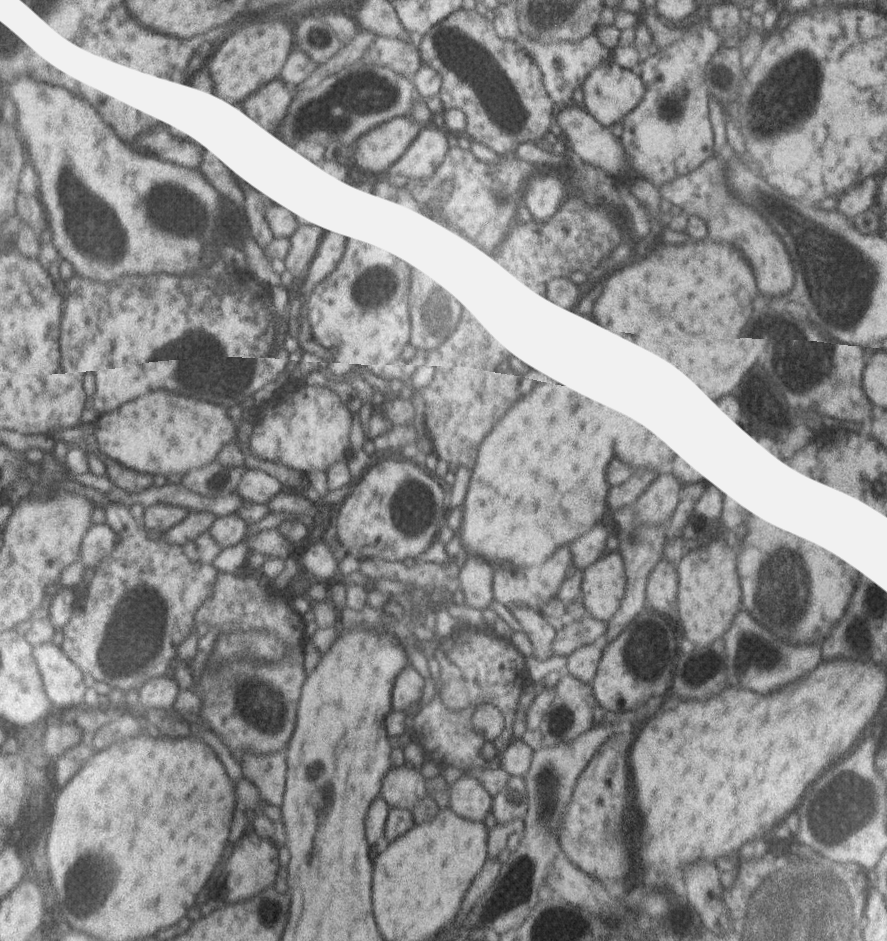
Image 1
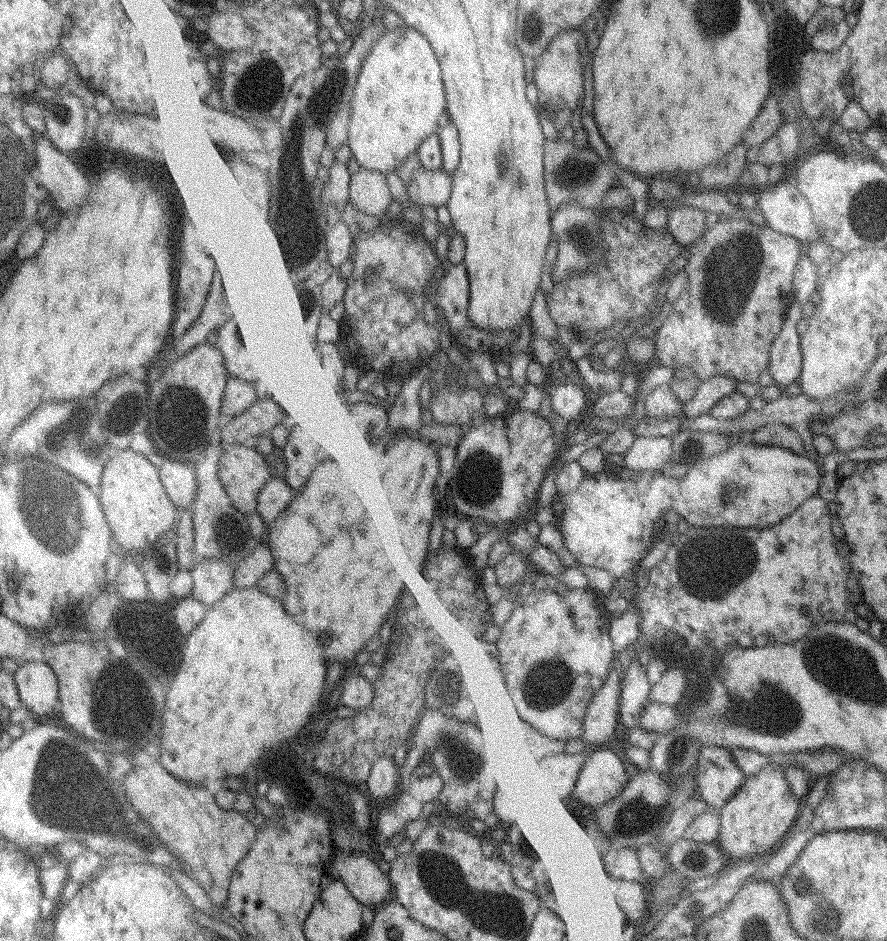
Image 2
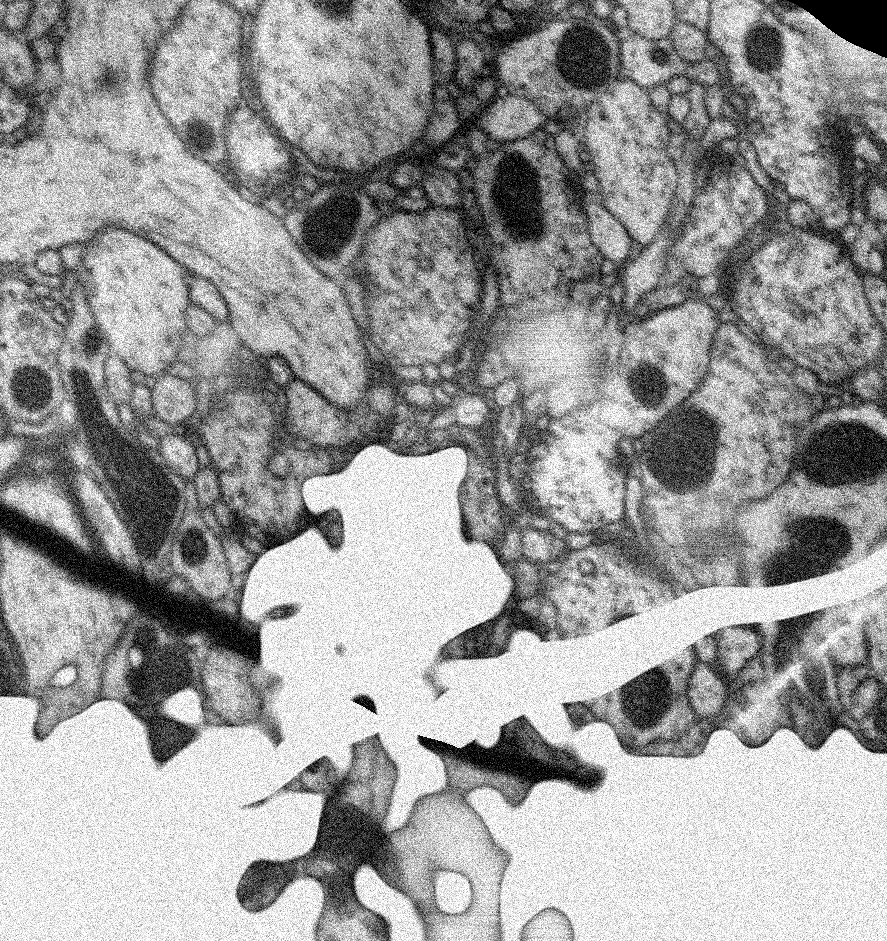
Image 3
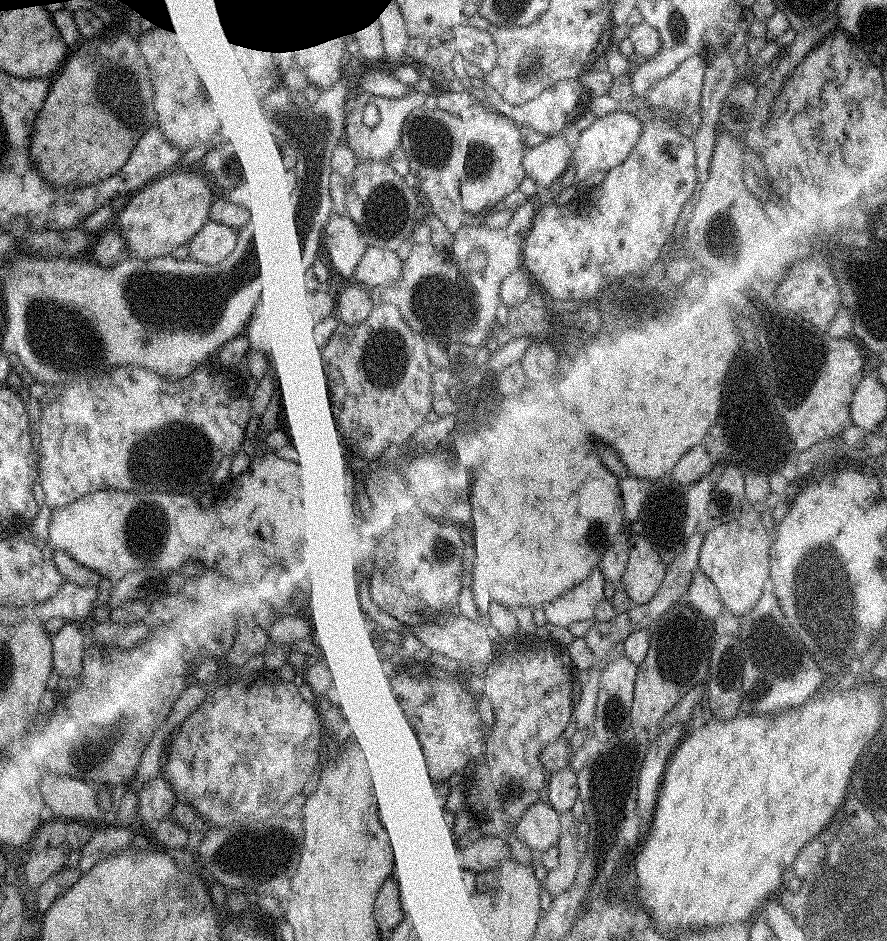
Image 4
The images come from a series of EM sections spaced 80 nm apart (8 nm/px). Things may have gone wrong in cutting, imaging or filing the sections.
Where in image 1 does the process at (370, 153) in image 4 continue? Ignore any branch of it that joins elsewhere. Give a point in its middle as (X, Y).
(420, 3)

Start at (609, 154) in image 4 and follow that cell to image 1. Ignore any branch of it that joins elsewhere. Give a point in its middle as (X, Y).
(612, 92)

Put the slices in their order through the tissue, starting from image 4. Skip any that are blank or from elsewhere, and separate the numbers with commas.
4, 3, 2, 1

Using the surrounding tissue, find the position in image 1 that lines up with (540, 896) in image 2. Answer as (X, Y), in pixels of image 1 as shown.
(418, 56)

